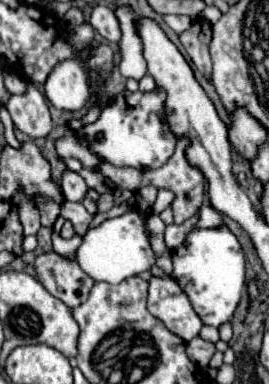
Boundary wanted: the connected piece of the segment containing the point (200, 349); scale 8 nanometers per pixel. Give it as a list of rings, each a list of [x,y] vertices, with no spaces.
[[[194,338],[186,344],[186,354],[188,358],[198,366],[198,368],[206,368],[212,354],[214,354],[214,346],[210,342],[204,342],[202,338]]]

